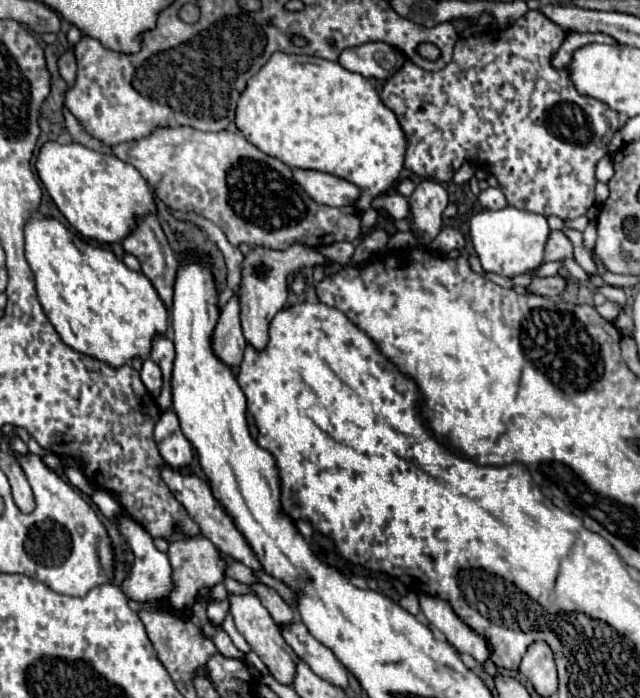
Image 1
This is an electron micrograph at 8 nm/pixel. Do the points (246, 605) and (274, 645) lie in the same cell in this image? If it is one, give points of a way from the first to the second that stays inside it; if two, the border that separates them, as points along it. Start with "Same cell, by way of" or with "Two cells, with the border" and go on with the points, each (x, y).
Same cell, by way of (238, 615), (252, 631)

